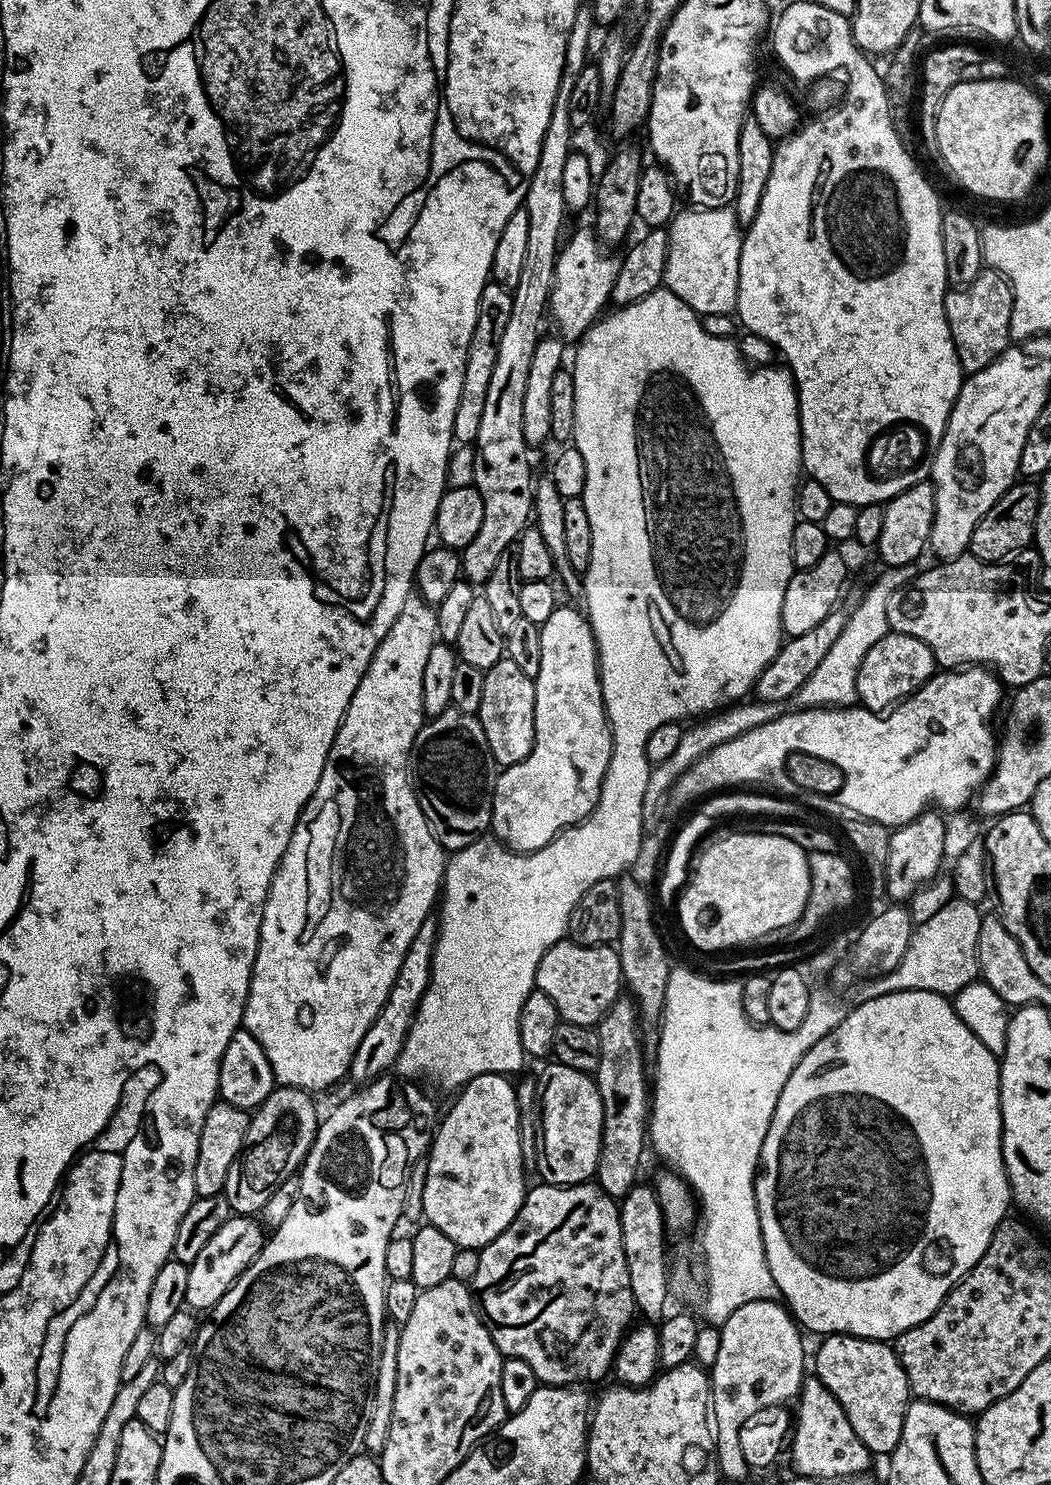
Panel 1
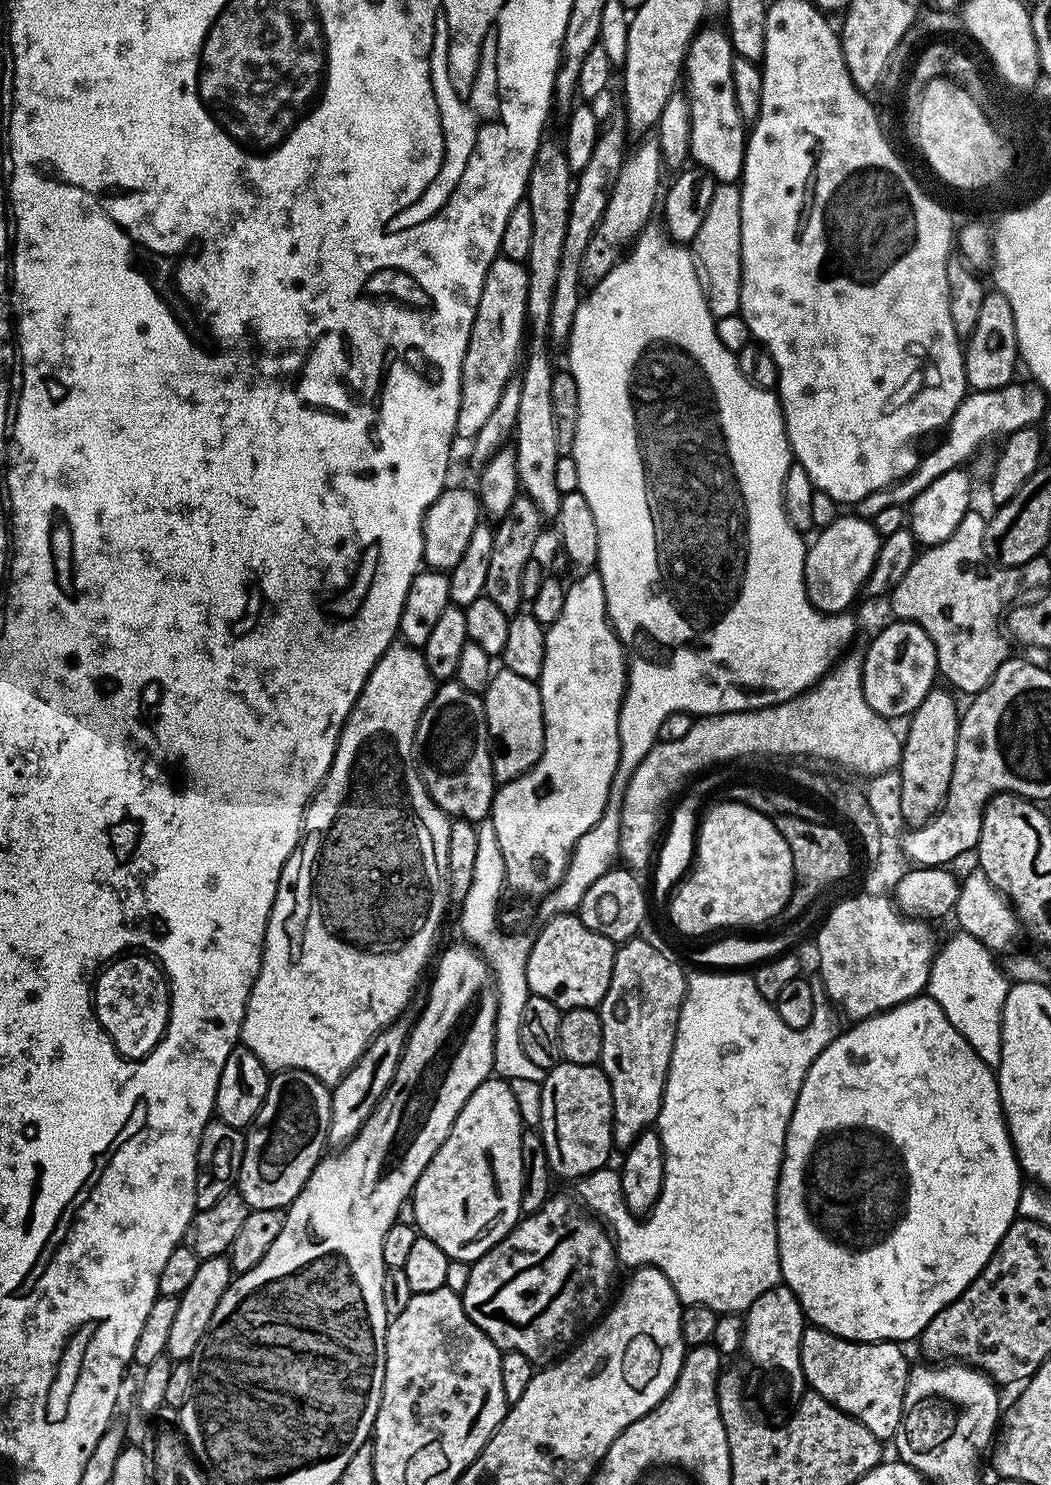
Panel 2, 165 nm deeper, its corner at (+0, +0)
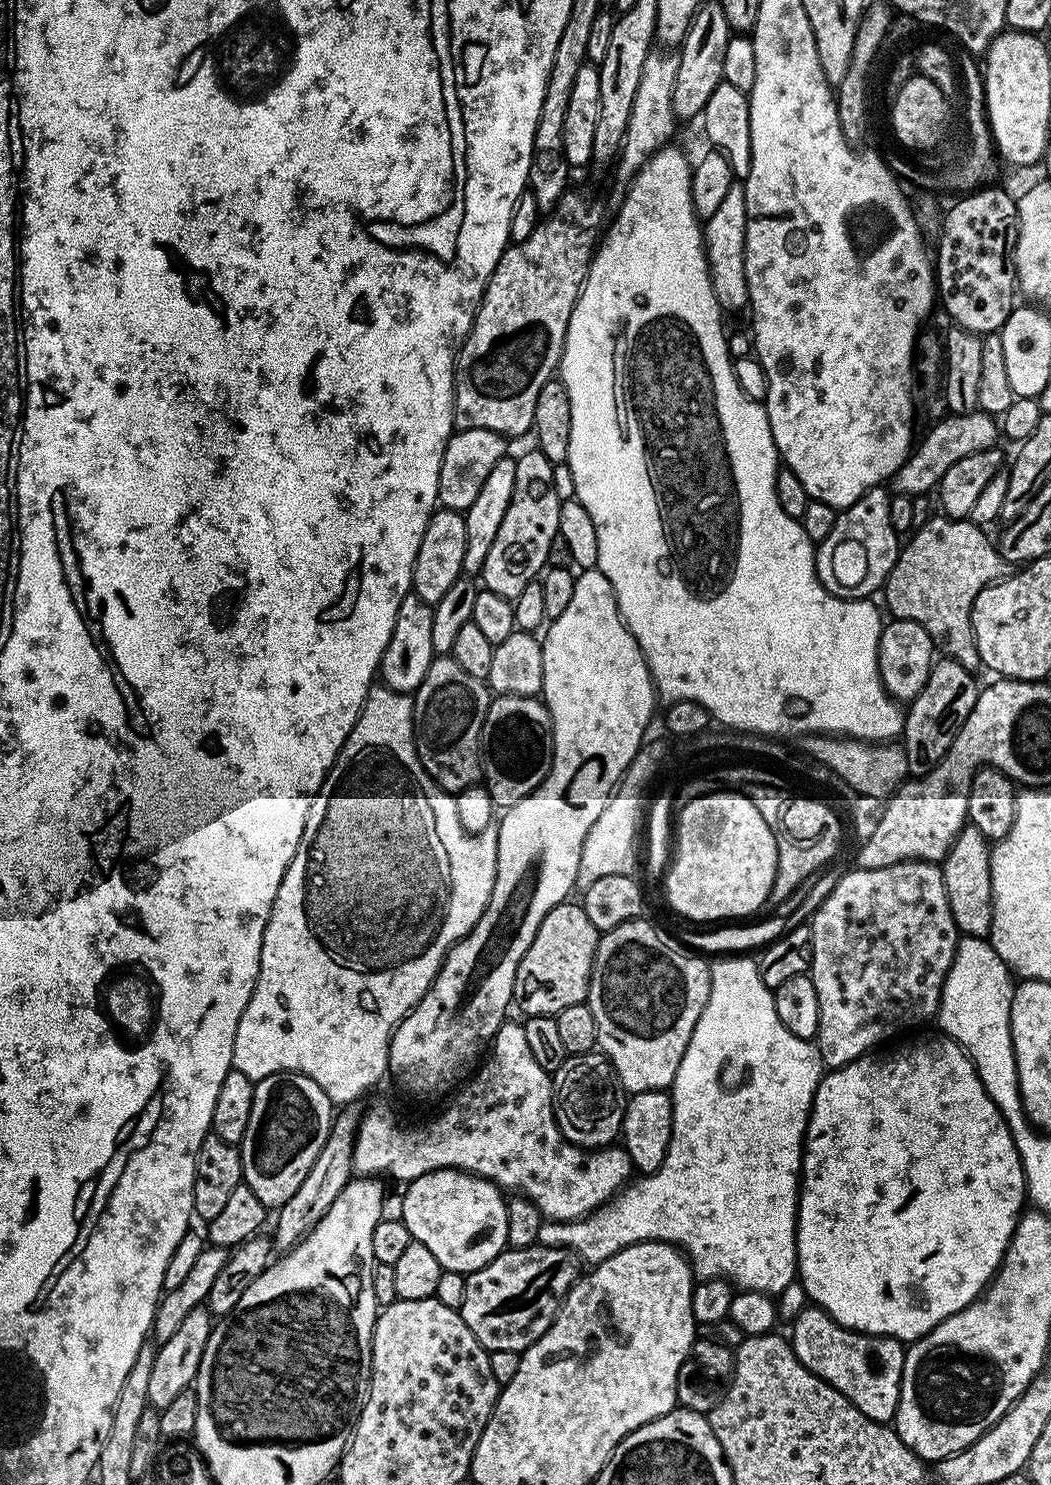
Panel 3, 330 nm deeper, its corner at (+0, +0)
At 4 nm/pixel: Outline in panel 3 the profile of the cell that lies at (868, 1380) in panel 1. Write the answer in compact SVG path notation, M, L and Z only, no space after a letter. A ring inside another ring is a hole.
M815 1306L803 1308L796 1315L796 1319L791 1321L790 1328L790 1343L802 1366L809 1368L815 1376L822 1378L834 1390L841 1392L855 1408L866 1414L866 1418L877 1420L880 1424L895 1421L906 1351L901 1341L893 1340L890 1336L869 1336L867 1332L853 1332L851 1328L843 1328L838 1322L834 1322L834 1318L830 1318L830 1314Z

